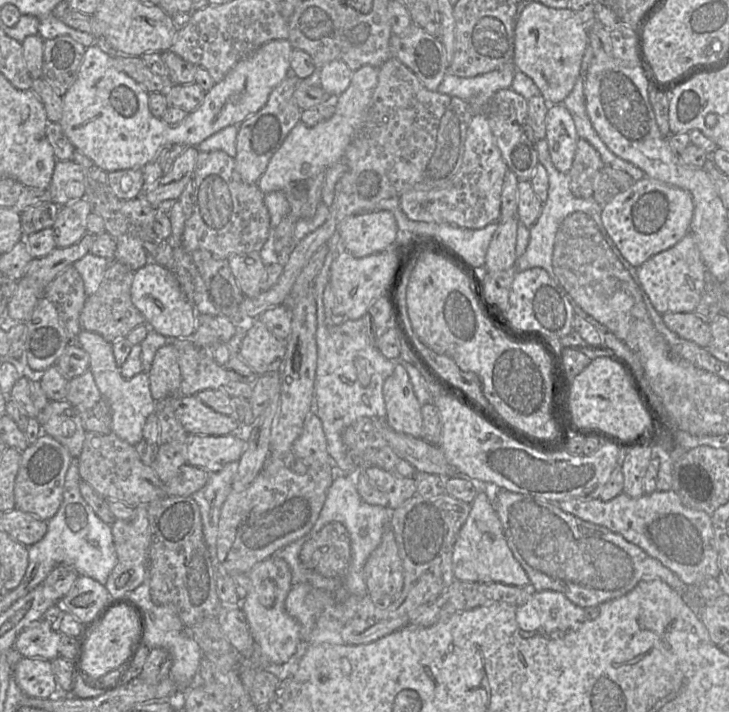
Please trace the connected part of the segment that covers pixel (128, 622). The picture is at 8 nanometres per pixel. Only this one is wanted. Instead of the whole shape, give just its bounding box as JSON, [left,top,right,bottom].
[82,605,138,679]

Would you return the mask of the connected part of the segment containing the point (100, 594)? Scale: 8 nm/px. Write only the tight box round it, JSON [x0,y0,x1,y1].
[55,576,117,622]

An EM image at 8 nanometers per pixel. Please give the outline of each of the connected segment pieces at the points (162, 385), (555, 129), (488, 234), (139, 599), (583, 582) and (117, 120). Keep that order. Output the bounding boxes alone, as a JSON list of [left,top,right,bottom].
[[145,342,181,401],[545,103,579,173],[392,207,498,269],[128,581,203,691],[484,486,706,614],[58,39,293,172]]

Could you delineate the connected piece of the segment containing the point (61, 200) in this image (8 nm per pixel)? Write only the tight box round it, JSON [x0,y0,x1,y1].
[49,160,85,206]

